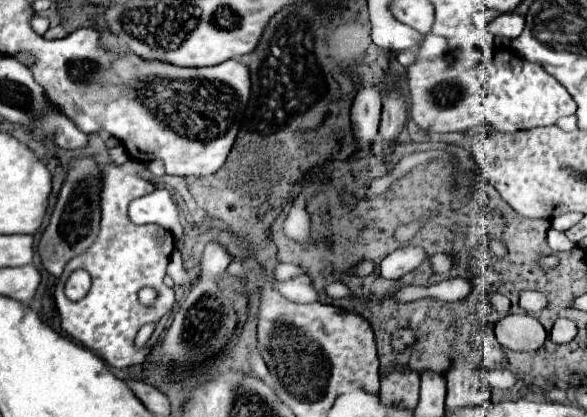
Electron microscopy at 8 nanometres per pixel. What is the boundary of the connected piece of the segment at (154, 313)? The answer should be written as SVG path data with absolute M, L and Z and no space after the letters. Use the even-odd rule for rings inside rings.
M130 158L124 165L100 167L100 233L90 251L86 251L86 255L72 259L64 267L64 273L54 289L62 331L76 343L94 351L110 367L118 369L144 361L144 355L138 355L134 347L134 337L138 329L148 321L160 321L160 317L168 313L174 305L174 289L162 283L162 277L166 275L166 265L175 249L174 236L160 225L132 225L132 221L128 219L128 203L156 189L152 181L140 179L136 175L137 162L140 161ZM131 167L134 167L132 171L129 169ZM74 269L86 269L92 277L92 287L88 295L78 303L68 301L62 293L66 279ZM144 287L152 287L158 293L158 297L156 303L148 309L138 309L138 291Z

